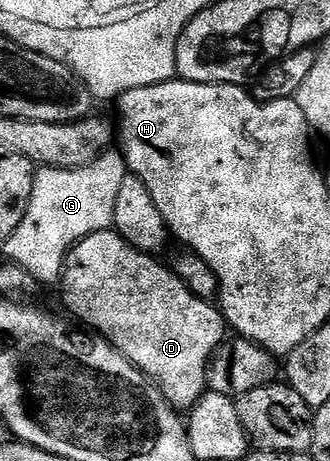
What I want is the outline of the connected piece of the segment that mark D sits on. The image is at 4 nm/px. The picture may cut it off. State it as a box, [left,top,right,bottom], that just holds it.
[61,230,225,410]

